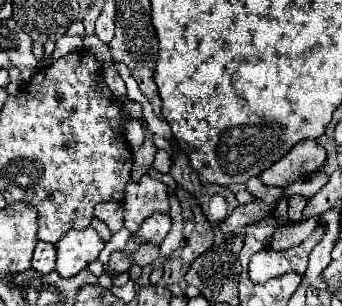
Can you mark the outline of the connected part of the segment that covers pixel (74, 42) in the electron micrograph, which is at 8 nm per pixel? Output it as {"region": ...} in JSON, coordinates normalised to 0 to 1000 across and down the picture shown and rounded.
{"region":[[[187,114],[167,127],[161,157],[140,206],[155,206],[164,193],[184,186],[208,170],[240,167],[246,160],[243,124],[234,118]]]}

